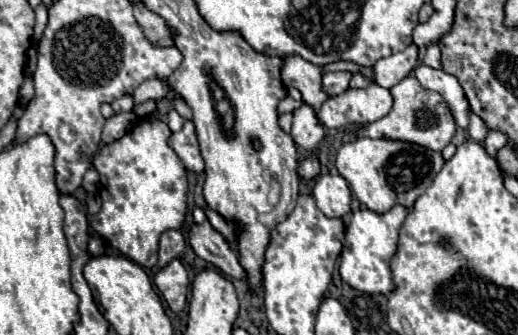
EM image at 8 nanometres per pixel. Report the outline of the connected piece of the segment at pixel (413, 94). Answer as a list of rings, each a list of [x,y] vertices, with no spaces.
[[[412,74],[406,76],[402,82],[398,82],[396,86],[392,86],[390,92],[392,92],[392,98],[394,98],[392,110],[384,118],[360,126],[356,130],[358,138],[368,136],[368,138],[402,140],[402,142],[412,142],[412,144],[430,148],[434,152],[442,152],[442,148],[452,140],[452,136],[456,132],[452,112],[450,112],[448,104],[442,100],[442,96],[438,92],[422,88],[420,82]]]

